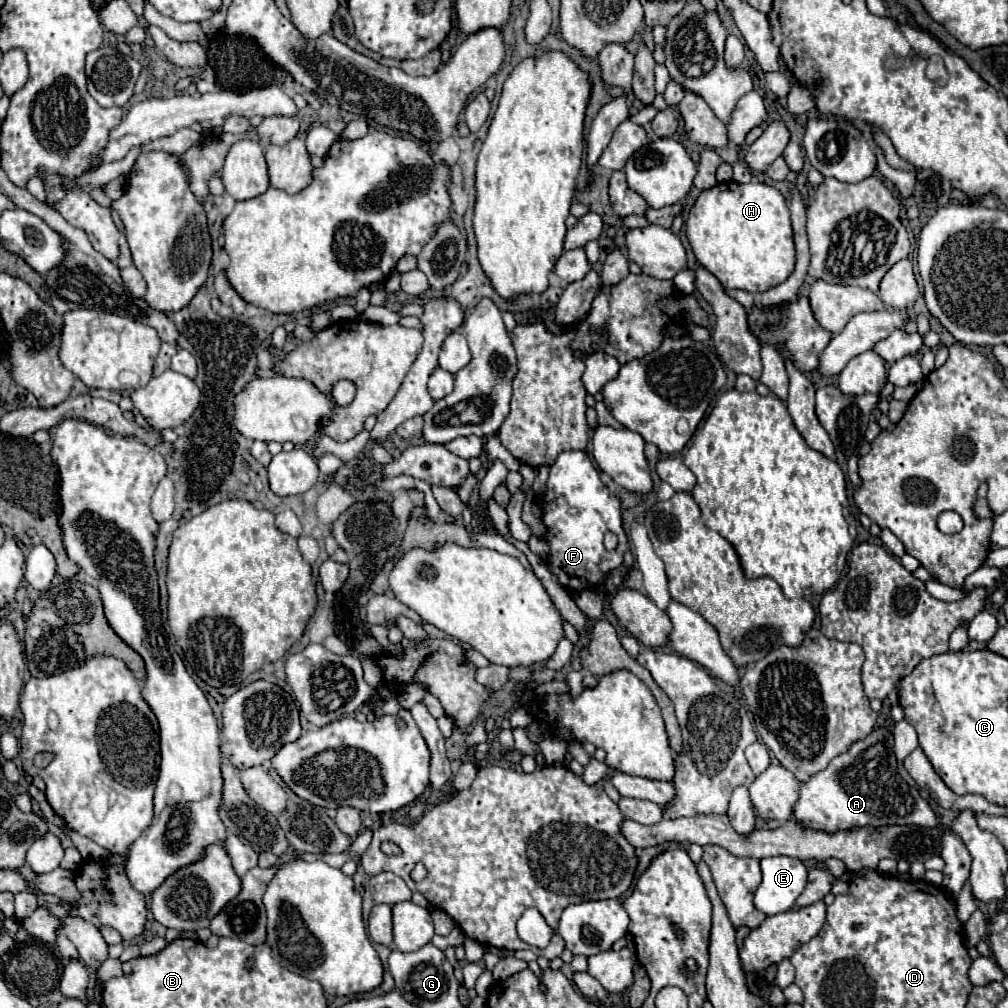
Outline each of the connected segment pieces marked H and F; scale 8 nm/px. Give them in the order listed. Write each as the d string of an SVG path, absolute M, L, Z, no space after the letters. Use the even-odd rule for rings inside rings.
M722 182L704 190L686 220L688 242L696 260L718 278L724 288L766 292L784 282L796 260L790 210L786 198L762 182Z
M562 452L556 458L554 466L550 468L542 502L542 522L548 528L544 538L550 544L548 570L558 576L558 582L564 588L576 592L598 586L606 572L622 564L624 552L628 550L628 538L622 528L620 500L602 484L600 474L592 466L586 452ZM606 530L612 530L618 536L618 548L614 552L608 552L602 544Z

